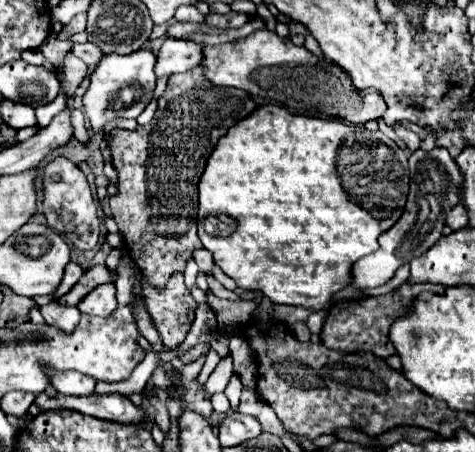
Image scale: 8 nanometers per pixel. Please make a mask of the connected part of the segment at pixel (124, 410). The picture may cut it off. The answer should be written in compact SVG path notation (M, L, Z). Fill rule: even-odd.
M42 392L32 402L32 408L28 410L32 416L38 416L40 412L48 410L74 410L80 414L114 420L120 424L140 424L144 420L144 412L134 406L126 396L120 394L92 394L92 396L64 396L54 394L48 396Z

